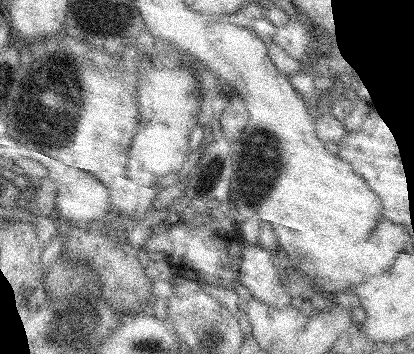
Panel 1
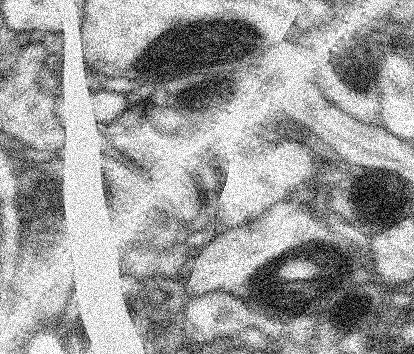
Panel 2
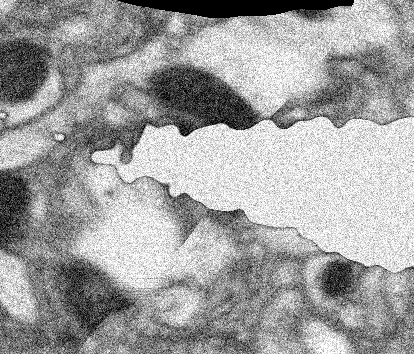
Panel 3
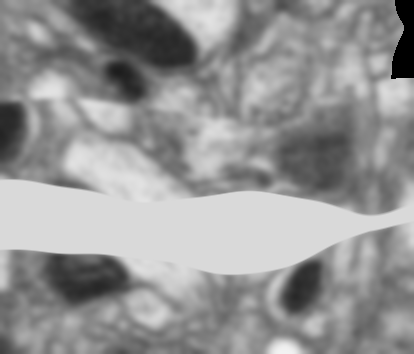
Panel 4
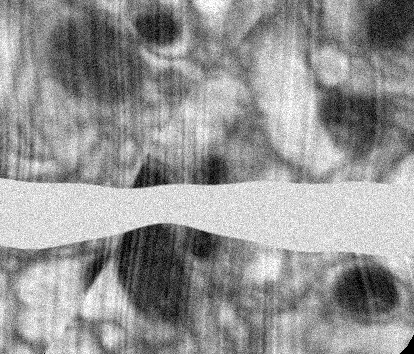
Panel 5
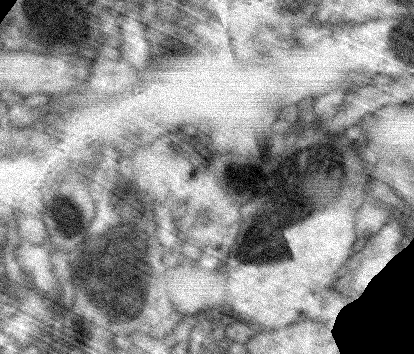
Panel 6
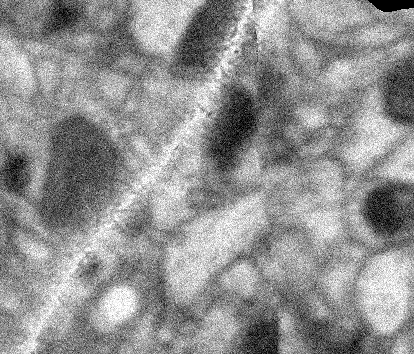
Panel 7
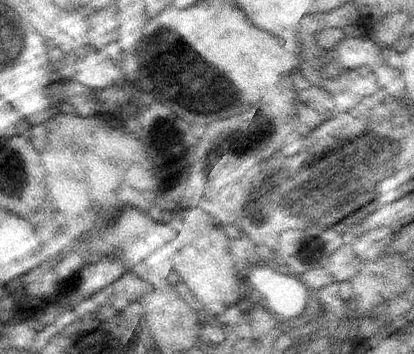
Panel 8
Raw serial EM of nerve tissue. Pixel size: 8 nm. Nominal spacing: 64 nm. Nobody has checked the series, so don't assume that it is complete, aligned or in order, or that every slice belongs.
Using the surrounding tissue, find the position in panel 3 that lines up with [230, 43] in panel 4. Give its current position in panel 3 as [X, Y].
[313, 96]

